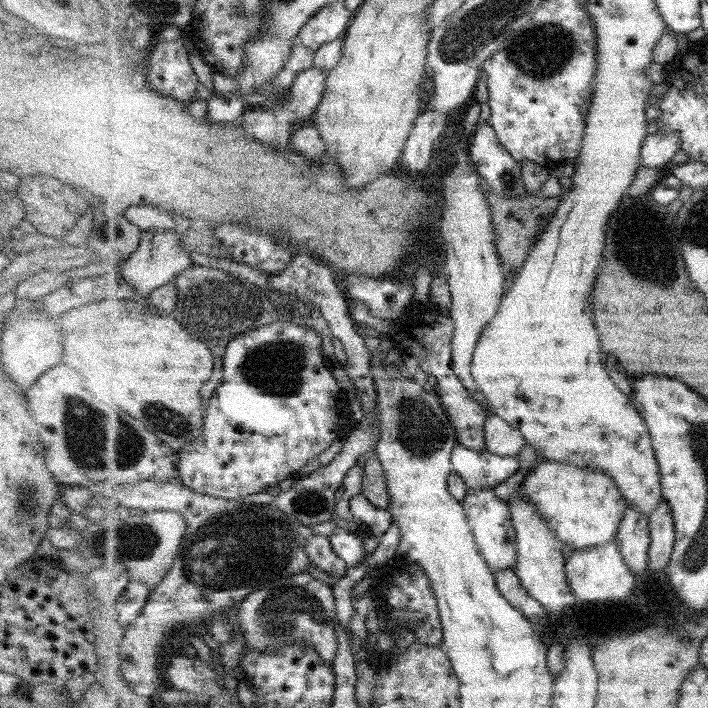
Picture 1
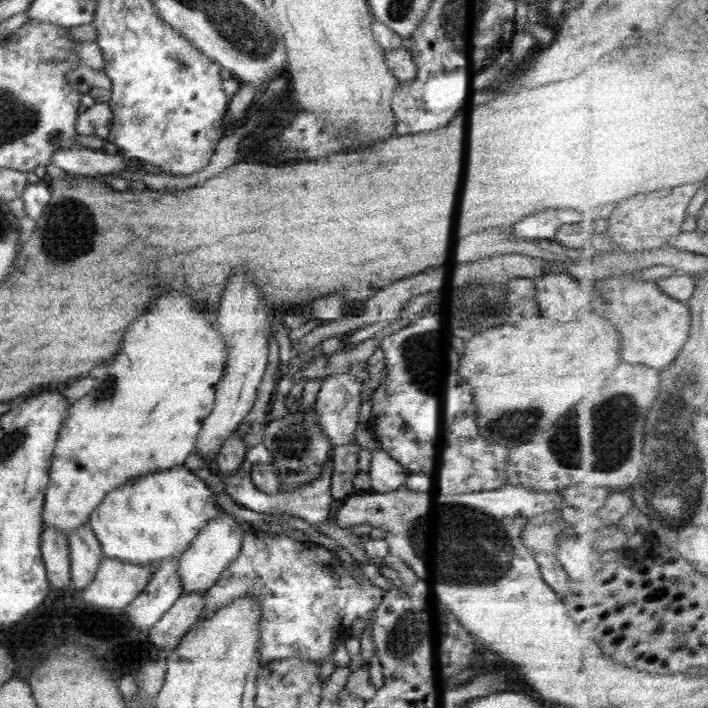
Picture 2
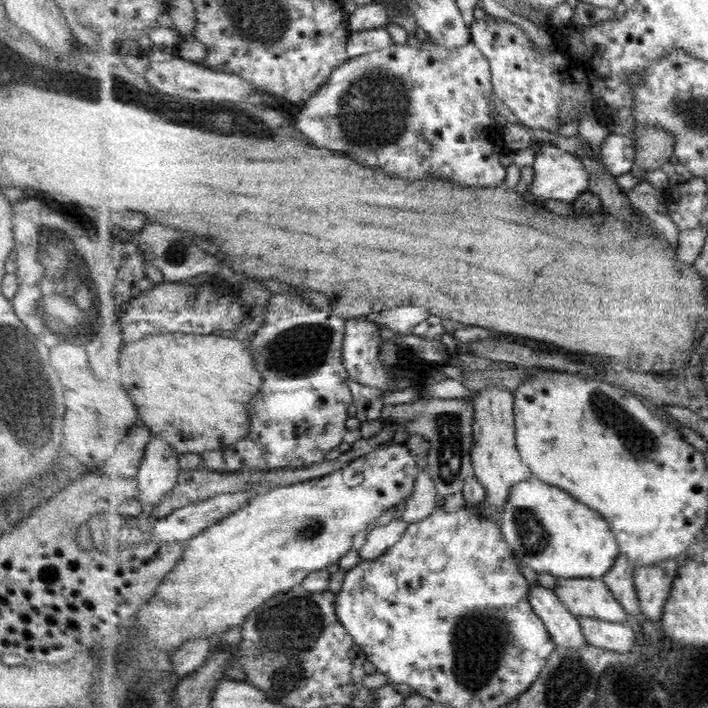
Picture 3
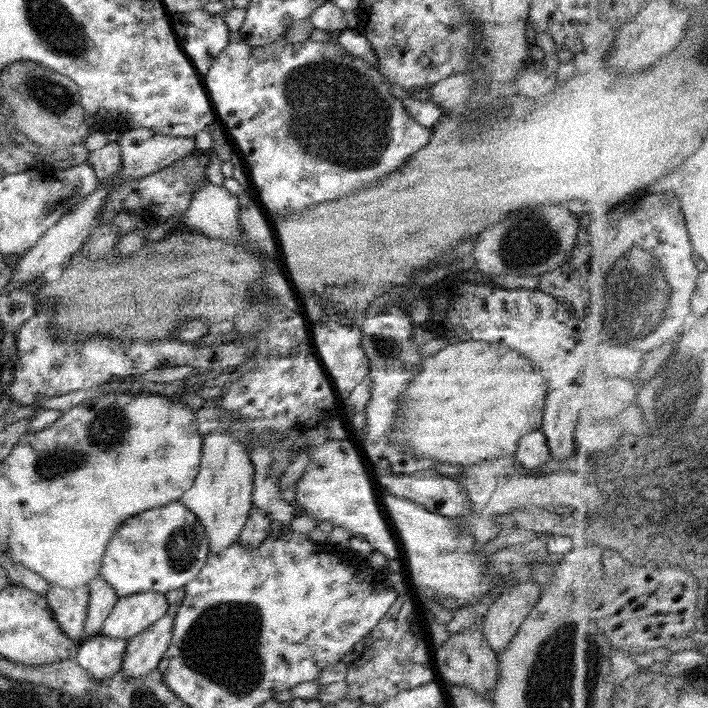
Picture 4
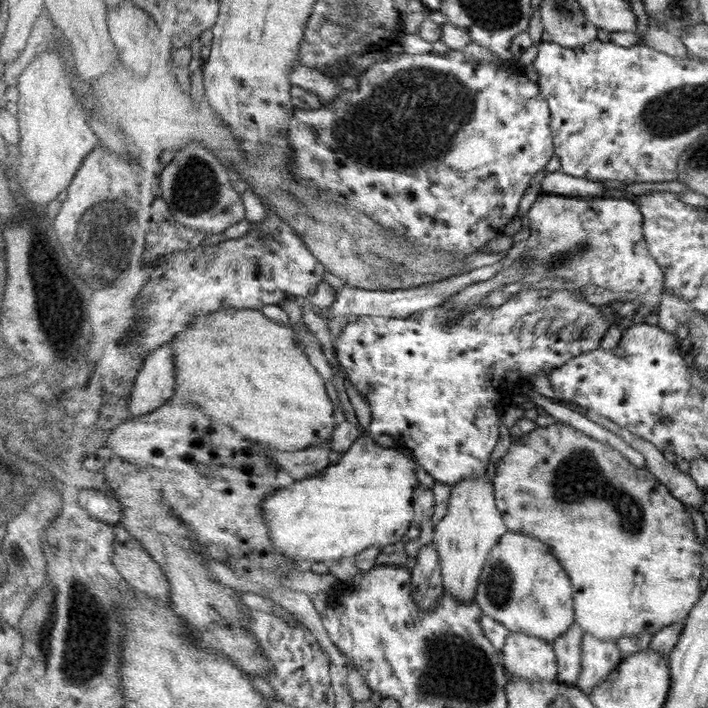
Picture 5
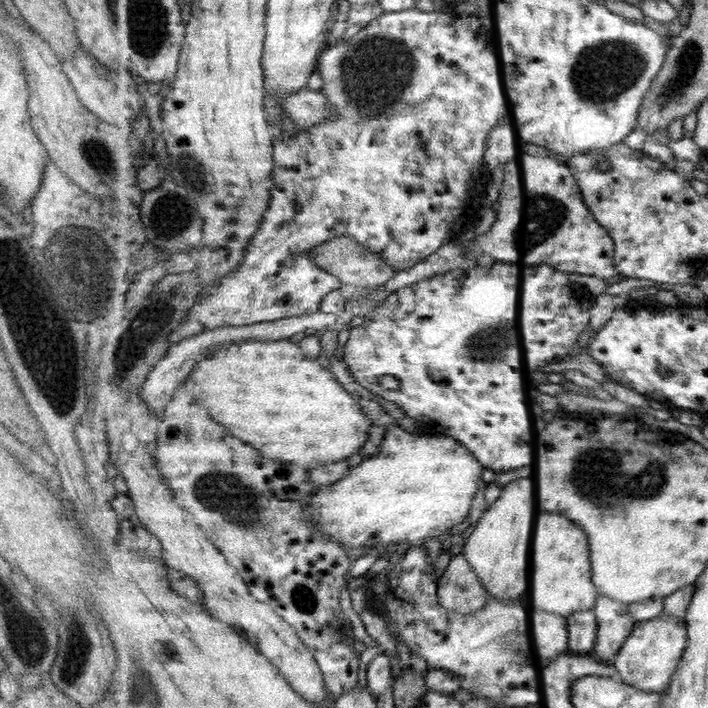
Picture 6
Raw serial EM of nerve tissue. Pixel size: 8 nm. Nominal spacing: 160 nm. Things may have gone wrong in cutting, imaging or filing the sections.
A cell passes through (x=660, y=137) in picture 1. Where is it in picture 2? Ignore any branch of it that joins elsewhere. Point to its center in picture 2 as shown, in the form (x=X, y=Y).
(x=79, y=161)

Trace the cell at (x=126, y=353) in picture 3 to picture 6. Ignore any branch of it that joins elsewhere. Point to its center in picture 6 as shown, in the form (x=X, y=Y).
(x=268, y=395)

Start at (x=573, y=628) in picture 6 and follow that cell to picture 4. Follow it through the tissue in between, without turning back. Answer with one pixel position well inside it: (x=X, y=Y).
(x=100, y=599)

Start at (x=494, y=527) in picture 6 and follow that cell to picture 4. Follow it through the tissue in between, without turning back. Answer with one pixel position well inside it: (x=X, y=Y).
(x=219, y=497)

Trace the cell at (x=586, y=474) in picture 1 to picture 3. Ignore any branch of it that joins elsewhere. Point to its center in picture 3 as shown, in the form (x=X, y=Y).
(x=554, y=532)

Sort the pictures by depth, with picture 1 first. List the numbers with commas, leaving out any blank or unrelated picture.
1, 2, 3, 4, 5, 6

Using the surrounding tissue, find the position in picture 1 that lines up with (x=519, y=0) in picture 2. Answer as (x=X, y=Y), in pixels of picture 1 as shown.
(x=176, y=0)

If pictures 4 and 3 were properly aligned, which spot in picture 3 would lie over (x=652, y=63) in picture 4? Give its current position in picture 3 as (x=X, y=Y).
(x=45, y=72)

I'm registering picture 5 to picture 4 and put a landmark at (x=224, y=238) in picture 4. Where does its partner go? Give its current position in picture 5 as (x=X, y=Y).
(x=522, y=275)

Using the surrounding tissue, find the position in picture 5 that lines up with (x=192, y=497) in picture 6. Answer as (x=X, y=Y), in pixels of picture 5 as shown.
(x=180, y=473)

